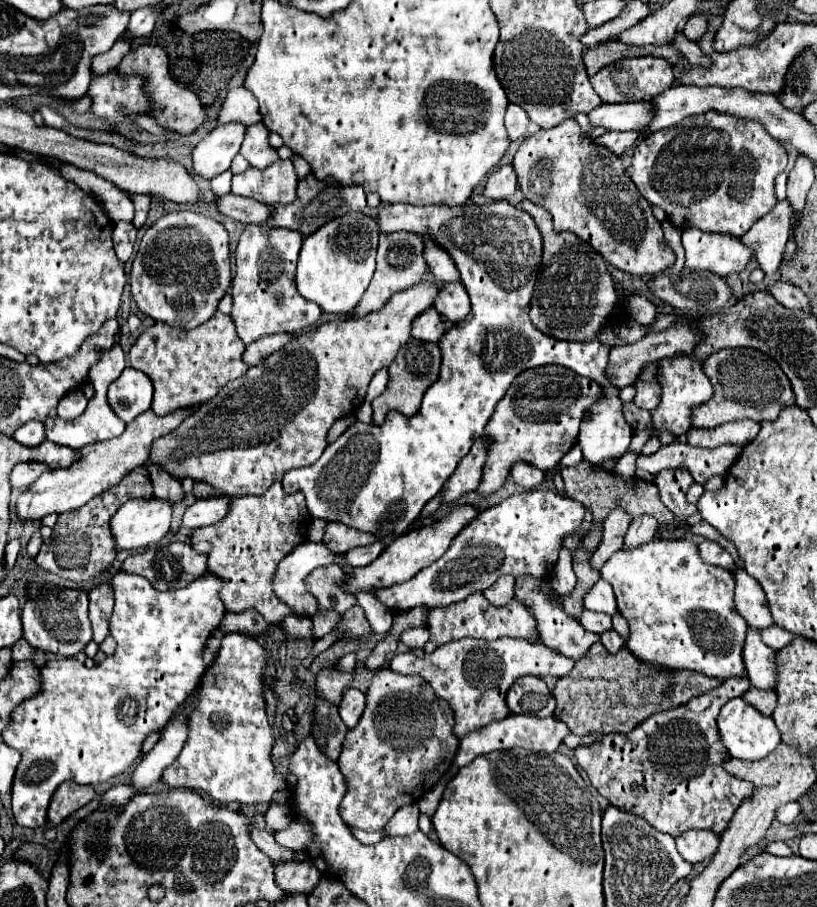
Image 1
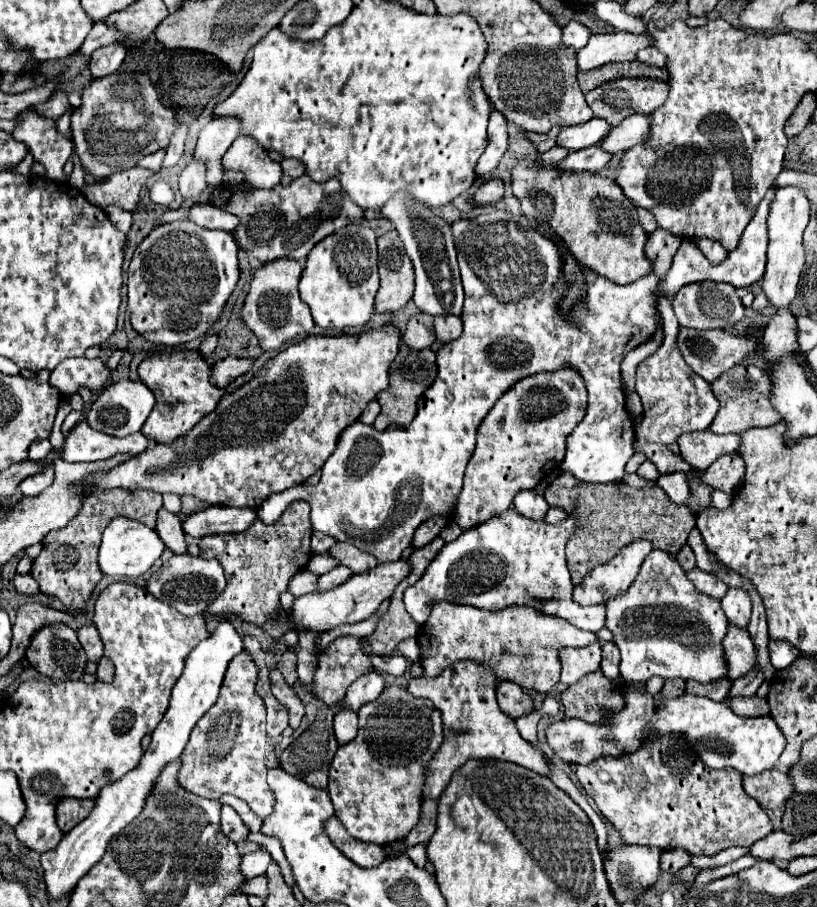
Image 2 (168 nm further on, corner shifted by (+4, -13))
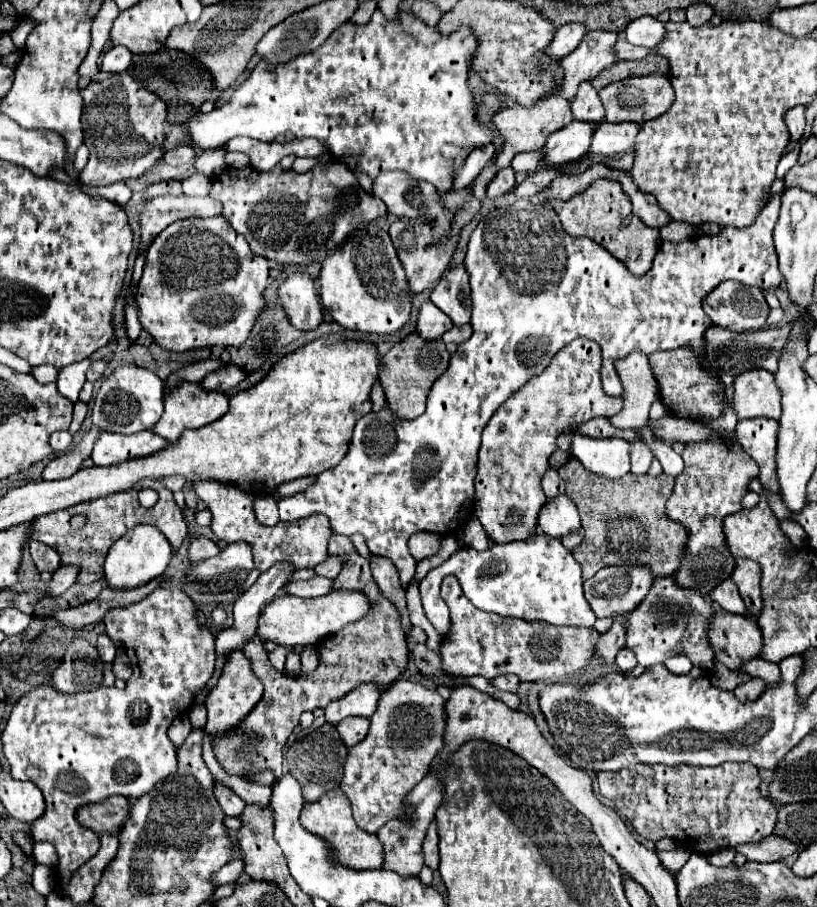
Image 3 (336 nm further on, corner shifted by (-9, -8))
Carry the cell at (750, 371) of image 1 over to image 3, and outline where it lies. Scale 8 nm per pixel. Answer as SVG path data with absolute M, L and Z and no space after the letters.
M753 369L737 375L733 383L733 401L739 419L781 417L781 391L775 375L765 369Z

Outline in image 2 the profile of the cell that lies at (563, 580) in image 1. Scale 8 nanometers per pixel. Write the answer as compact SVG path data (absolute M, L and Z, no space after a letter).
M634 540L634 544L624 546L608 564L594 568L582 584L574 586L574 602L580 606L600 604L628 590L650 550L652 544L648 544L648 540Z

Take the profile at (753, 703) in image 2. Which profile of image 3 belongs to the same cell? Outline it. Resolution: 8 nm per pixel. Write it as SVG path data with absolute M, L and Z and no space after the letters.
M751 679L747 683L741 683L741 687L735 687L733 689L733 695L741 701L741 703L747 703L747 701L753 701L757 699L765 689L765 681L763 679Z

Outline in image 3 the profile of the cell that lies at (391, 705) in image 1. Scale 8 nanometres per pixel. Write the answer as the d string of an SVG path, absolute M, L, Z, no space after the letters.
M399 679L389 689L383 691L377 703L377 711L371 717L371 727L367 737L349 749L349 755L345 761L345 777L341 781L341 791L351 801L353 819L363 831L375 833L389 819L399 817L405 795L429 773L431 761L437 757L437 753L443 747L443 737L445 737L443 707L445 707L443 697L433 687L427 687L419 681Z

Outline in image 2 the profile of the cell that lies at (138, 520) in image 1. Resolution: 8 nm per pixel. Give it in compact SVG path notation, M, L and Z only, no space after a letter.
M116 518L104 530L98 564L102 574L118 578L138 578L140 574L150 570L150 566L162 556L162 552L164 552L164 542L160 540L154 528L148 528L146 524L132 518Z

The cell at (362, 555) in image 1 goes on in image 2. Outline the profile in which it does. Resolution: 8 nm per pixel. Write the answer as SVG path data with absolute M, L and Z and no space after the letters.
M340 564L336 570L330 570L330 572L326 572L326 574L320 576L320 580L318 580L318 590L336 588L336 586L344 584L350 576L352 576L352 570L350 570L350 568L344 568L344 566Z

